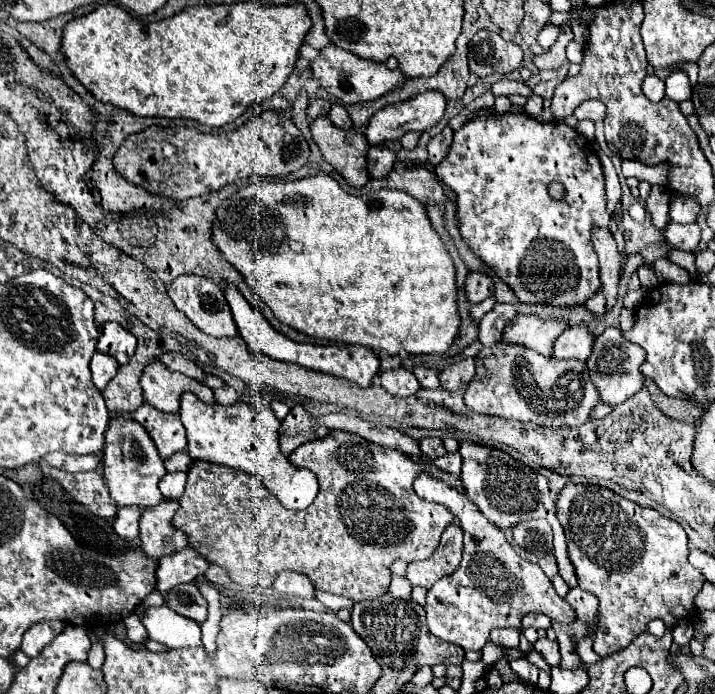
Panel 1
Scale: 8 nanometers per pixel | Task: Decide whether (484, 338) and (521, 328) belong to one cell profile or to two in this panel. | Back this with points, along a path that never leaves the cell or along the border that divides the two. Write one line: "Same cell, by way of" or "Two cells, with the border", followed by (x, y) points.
Two cells, with the border (501, 342), (503, 339), (503, 332), (506, 330), (506, 327), (508, 325), (511, 325), (512, 321), (515, 320), (515, 318), (518, 316)

